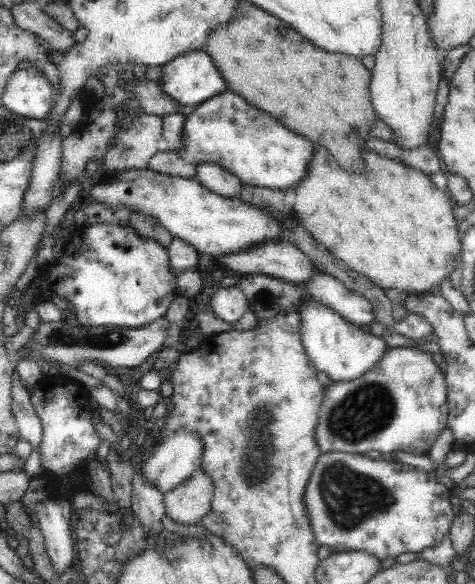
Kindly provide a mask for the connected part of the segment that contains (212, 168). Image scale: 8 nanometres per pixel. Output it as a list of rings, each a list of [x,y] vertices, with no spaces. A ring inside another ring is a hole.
[[[199,164],[195,166],[195,175],[197,181],[219,196],[229,198],[240,196],[242,182],[237,176],[217,164]]]

